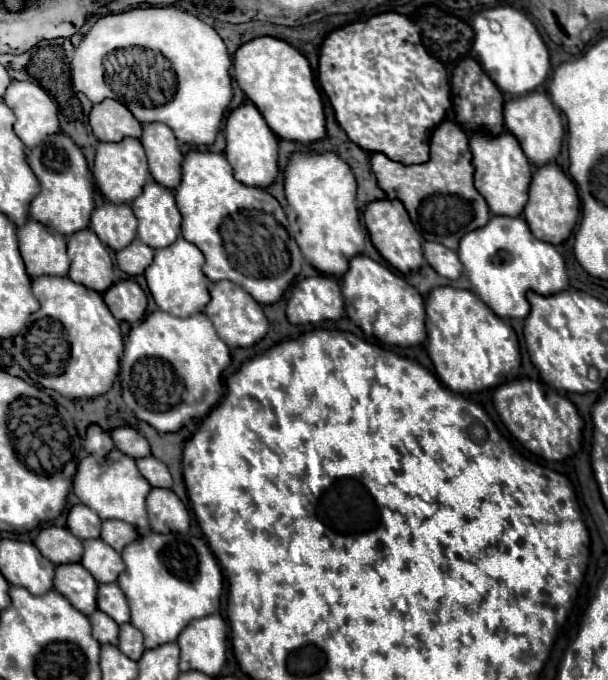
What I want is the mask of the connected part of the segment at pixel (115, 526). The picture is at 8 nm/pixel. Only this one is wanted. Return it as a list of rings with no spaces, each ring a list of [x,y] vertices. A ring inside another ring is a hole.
[[[107,519],[101,525],[101,539],[107,545],[111,545],[115,551],[121,551],[127,543],[131,543],[135,539],[135,527],[125,521]]]

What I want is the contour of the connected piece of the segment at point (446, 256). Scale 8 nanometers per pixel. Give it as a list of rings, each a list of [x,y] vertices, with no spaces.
[[[425,241],[423,243],[423,255],[427,259],[427,263],[441,275],[447,279],[457,279],[461,275],[461,259],[457,257],[455,251],[443,247],[441,243],[431,243]]]

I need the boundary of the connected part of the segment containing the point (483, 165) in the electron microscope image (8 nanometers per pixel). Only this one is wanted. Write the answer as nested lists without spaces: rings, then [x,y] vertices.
[[[505,131],[503,135],[471,135],[469,147],[475,165],[475,189],[485,197],[493,215],[521,215],[527,203],[527,191],[531,183],[531,163],[523,155],[515,135]]]

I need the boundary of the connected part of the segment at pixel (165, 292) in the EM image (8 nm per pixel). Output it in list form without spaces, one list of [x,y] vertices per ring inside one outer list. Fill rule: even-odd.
[[[179,237],[171,245],[155,251],[155,261],[151,263],[151,267],[147,267],[145,279],[147,279],[147,287],[149,287],[157,307],[161,311],[165,311],[173,317],[189,317],[189,315],[205,309],[205,305],[209,303],[209,279],[201,271],[203,263],[205,263],[205,257],[199,251],[199,247],[185,241],[183,237]]]

